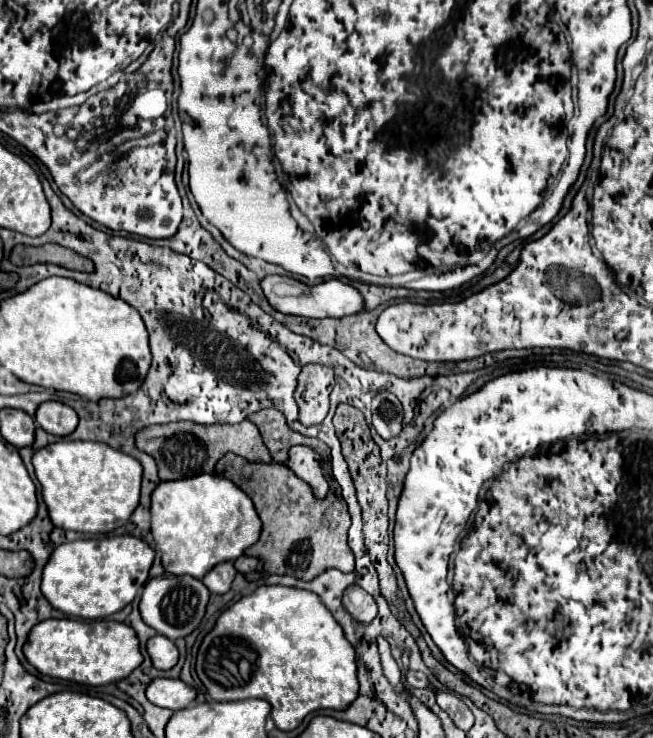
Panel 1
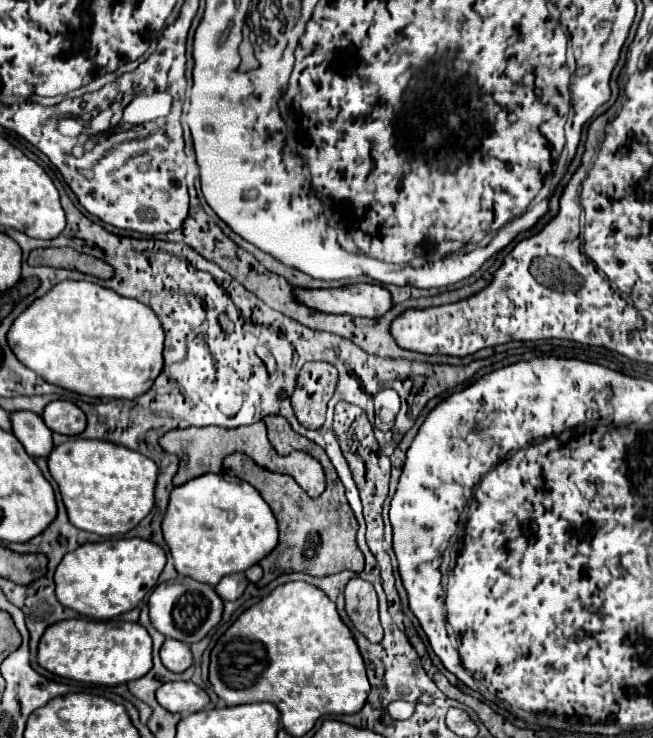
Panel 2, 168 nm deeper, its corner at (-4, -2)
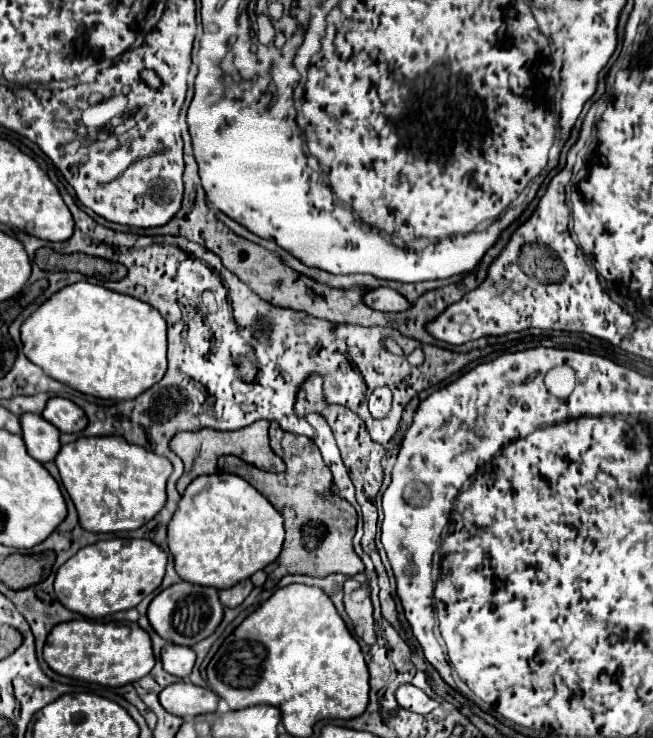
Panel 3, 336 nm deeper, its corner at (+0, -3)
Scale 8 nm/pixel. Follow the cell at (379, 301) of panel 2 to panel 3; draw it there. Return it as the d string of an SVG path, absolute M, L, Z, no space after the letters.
M393 288L369 290L365 296L365 302L367 302L367 306L381 310L381 312L405 312L407 308L411 308L407 298L401 296L399 292L395 292Z

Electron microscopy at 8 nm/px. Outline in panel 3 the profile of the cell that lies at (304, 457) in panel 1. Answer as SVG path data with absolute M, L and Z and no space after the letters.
M259 420L251 426L245 426L235 432L219 432L219 430L197 430L197 432L179 432L171 440L171 450L183 460L185 464L185 474L177 482L179 494L185 492L185 488L203 474L213 474L217 470L217 460L219 456L237 456L261 470L267 472L281 472L283 470L283 460L271 450L269 446L269 420Z

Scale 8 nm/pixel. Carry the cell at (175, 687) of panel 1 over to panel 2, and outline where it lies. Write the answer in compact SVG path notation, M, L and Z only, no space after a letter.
M171 681L157 689L157 701L173 713L195 713L209 703L209 697L191 681Z

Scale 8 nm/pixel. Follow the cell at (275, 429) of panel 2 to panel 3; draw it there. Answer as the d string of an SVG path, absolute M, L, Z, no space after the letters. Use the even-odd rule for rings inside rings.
M271 422L269 436L271 436L271 446L283 452L283 460L287 464L287 470L283 474L263 472L235 456L223 456L219 460L219 470L245 478L281 512L285 520L283 550L277 558L277 564L273 562L265 568L269 580L277 584L285 574L309 574L319 578L325 578L329 574L345 574L351 578L363 572L363 562L353 550L357 512L347 500L335 496L329 490L333 476L327 464L323 462L319 448L307 436L283 432L277 422ZM317 524L319 528L325 528L325 536L317 538Z

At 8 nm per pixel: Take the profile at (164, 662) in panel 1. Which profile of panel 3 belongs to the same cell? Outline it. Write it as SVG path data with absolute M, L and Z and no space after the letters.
M167 644L161 652L161 662L163 662L165 672L179 676L179 678L187 678L195 664L195 652L191 648Z

